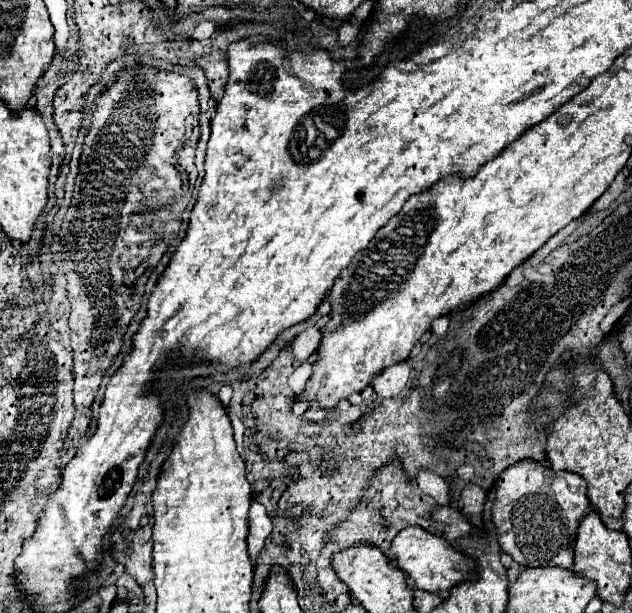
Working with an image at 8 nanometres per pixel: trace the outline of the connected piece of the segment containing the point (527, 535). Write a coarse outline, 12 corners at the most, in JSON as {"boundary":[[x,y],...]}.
{"boundary":[[520,460],[492,522],[524,566],[572,568],[592,508],[574,472]]}

